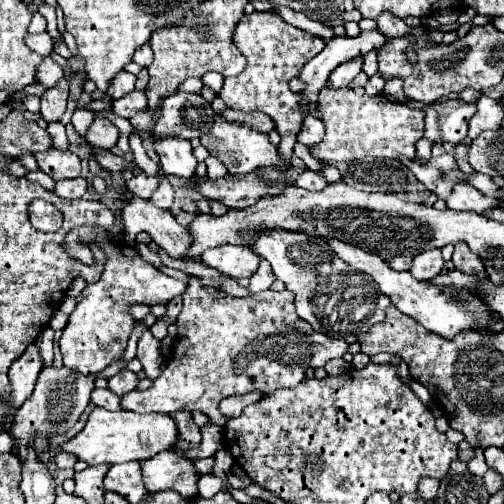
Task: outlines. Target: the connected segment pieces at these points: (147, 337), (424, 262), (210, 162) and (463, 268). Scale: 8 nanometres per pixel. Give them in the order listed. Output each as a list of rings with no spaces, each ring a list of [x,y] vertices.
[[[143,330],[141,338],[139,338],[137,358],[141,360],[143,370],[145,370],[147,378],[151,378],[151,380],[155,380],[163,372],[163,368],[167,364],[167,360],[159,352],[159,342],[153,338],[153,334],[149,330]]]
[[[439,248],[427,250],[427,252],[413,258],[411,274],[417,280],[431,280],[440,273],[444,263],[445,261]]]
[[[209,156],[205,160],[205,164],[207,164],[207,176],[209,178],[223,178],[223,176],[227,176],[227,168],[219,160],[215,160],[213,156]]]
[[[457,242],[455,244],[453,264],[463,274],[485,274],[483,262],[479,262],[479,256],[477,254],[471,254],[471,250],[467,250],[467,244],[465,242]]]

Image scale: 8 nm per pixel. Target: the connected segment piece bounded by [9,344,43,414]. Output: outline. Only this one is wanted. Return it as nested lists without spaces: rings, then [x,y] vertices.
[[[35,344],[27,346],[21,358],[11,366],[9,380],[11,380],[11,414],[19,410],[19,406],[31,396],[35,378],[43,368],[43,358],[39,358],[39,350]]]

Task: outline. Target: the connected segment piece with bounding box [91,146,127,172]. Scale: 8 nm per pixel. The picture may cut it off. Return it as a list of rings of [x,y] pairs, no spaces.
[[[91,146],[91,154],[99,162],[99,166],[109,170],[109,172],[123,172],[123,170],[127,170],[125,160],[121,156],[115,156],[111,150],[103,150],[103,148],[93,148]]]

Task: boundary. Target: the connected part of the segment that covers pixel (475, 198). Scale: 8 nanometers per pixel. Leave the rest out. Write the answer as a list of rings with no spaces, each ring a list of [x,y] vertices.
[[[469,184],[455,186],[455,190],[451,192],[451,196],[445,202],[447,202],[447,208],[451,208],[451,210],[471,210],[477,214],[483,214],[483,212],[495,208],[495,204],[497,204],[495,198],[483,196],[479,190],[475,190]]]

